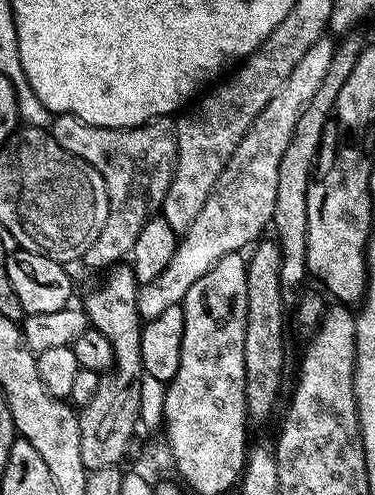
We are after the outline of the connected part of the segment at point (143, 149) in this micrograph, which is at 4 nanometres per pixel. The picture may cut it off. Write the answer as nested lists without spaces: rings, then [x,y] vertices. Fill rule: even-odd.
[[[61,112],[52,119],[49,131],[53,142],[57,142],[61,150],[69,150],[69,154],[89,162],[89,166],[93,166],[93,170],[97,170],[97,174],[105,178],[105,190],[109,194],[109,218],[105,218],[105,226],[101,226],[101,234],[97,234],[93,246],[85,250],[81,261],[82,267],[105,270],[126,261],[137,242],[137,234],[141,234],[145,224],[162,209],[163,199],[171,185],[175,173],[175,143],[177,142],[174,123],[170,119],[160,118],[149,120],[146,124],[138,124],[136,128],[102,128],[93,126],[73,114]]]

